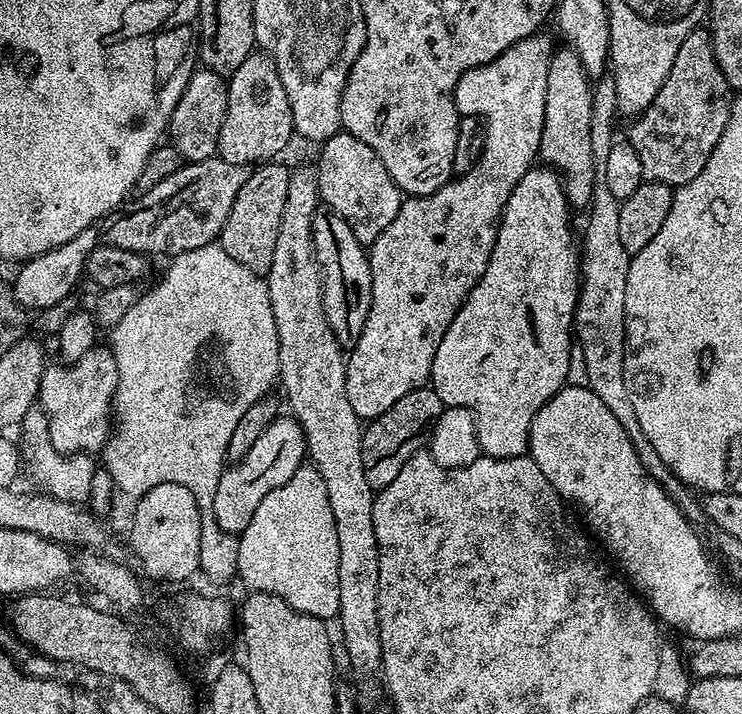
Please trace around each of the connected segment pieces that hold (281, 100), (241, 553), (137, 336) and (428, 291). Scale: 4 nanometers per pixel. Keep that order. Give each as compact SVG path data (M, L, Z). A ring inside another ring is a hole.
M254 50L227 77L228 105L226 118L222 122L222 134L218 134L217 153L221 160L259 166L272 162L291 140L294 140L290 102L286 98L286 86L278 78L274 62L264 52Z
M301 465L290 482L266 494L238 539L233 533L223 532L210 514L201 515L202 576L228 580L236 568L247 591L272 593L299 613L325 622L339 615L338 534L325 483L315 468Z
M213 242L206 246L198 246L198 250L186 250L182 254L171 257L169 264L172 265L169 266L168 273L153 286L152 292L146 293L145 296L143 293L137 299L136 304L130 306L130 310L126 310L126 314L122 317L122 322L118 322L110 332L110 336L112 336L110 347L114 354L114 362L118 366L118 372L124 372L124 388L144 388L144 392L124 392L124 408L120 408L120 417L114 420L112 431L102 449L104 468L108 472L96 472L96 464L92 461L95 459L91 455L83 452L65 454L58 451L50 438L48 415L44 413L43 408L33 406L30 410L26 410L26 418L18 425L20 454L23 465L26 467L27 475L28 472L32 475L33 482L37 484L33 485L43 495L81 506L87 505L89 503L87 500L92 496L91 511L97 514L104 514L104 511L108 508L108 503L112 500L112 480L126 495L132 496L131 498L144 496L150 490L154 490L154 486L162 486L162 482L178 482L178 486L186 486L186 490L190 490L190 494L194 494L200 509L211 509L214 502L214 490L218 490L218 478L223 474L228 460L230 434L234 434L234 426L238 426L239 420L242 419L242 414L246 414L246 410L250 410L250 406L254 406L254 402L263 400L265 396L273 391L272 384L274 388L280 375L278 326L274 326L274 310L270 310L267 279L261 273L246 270L246 266L234 262L234 258L230 258L230 254L226 254L226 250L222 250L220 243ZM196 376L204 376L204 380L212 380L212 384L196 384ZM176 380L184 380L184 384L188 384L188 388L184 388L184 392L180 392L180 388L176 388Z
M544 34L527 36L517 44L511 44L502 54L498 54L498 58L494 58L488 64L466 70L462 74L462 78L458 78L458 86L455 91L456 110L461 117L479 119L482 125L480 155L476 157L475 164L467 172L449 180L434 194L401 199L400 209L394 222L390 222L390 226L386 226L386 230L382 230L380 237L370 245L368 261L372 275L372 301L366 318L366 326L362 330L358 342L352 345L346 356L346 398L350 398L350 406L354 406L354 414L358 414L361 421L371 422L378 419L382 414L386 414L386 410L390 410L390 406L394 406L394 402L398 402L398 398L406 398L406 394L423 388L429 383L434 354L438 350L438 342L442 342L442 334L446 334L450 322L456 317L458 310L464 305L465 298L470 294L470 290L474 290L474 286L480 281L490 262L490 254L494 250L496 241L496 232L500 228L500 216L504 213L504 204L510 198L514 186L518 186L518 182L522 182L524 175L537 163L540 154L540 139L542 138L542 122L546 110L546 74L553 51L554 44L551 44Z

